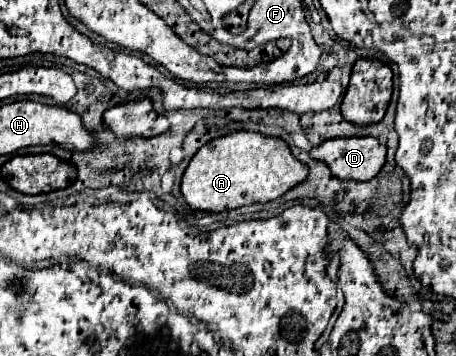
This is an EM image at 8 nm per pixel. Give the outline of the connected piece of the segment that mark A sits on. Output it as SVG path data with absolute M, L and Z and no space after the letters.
M235 131L205 143L193 155L181 179L181 193L195 211L223 213L243 205L273 201L305 177L307 165L291 155L285 141L261 133Z

